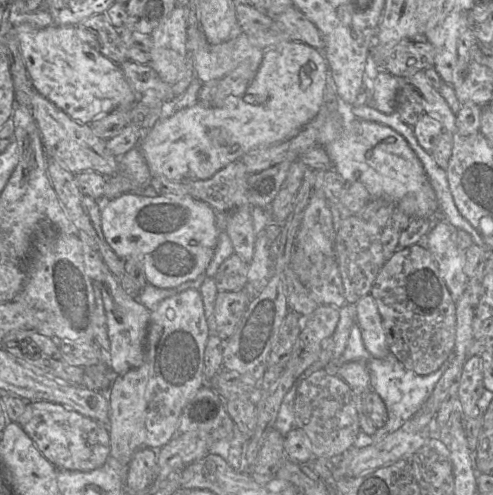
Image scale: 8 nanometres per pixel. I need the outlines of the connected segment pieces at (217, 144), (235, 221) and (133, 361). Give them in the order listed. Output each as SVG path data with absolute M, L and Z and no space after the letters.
M282 41L276 46L264 51L263 60L260 67L249 83L242 96L229 96L221 107L206 107L199 102L191 107L181 109L172 116L159 119L152 128L144 131L144 135L139 143L141 152L146 160L152 176L161 176L171 181L205 180L212 177L218 170L227 164L241 159L243 155L259 147L271 146L286 141L294 137L301 129L310 123L320 112L324 104L324 93L327 84L328 64L322 51L299 41Z
M250 208L235 209L229 212L228 217L226 231L234 252L249 264L254 254L256 240L251 210Z
M108 269L101 283L101 295L107 318L107 332L110 341L109 366L116 375L139 367L145 357L145 341L150 311L137 299L128 296L121 288L118 278Z

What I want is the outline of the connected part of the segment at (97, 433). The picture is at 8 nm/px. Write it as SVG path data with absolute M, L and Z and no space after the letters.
M44 400L26 402L26 409L18 424L49 462L57 468L82 472L95 470L105 464L110 456L107 425L57 403Z

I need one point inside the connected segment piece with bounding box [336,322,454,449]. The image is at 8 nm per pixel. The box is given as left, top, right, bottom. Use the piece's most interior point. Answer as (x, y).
(404, 392)

